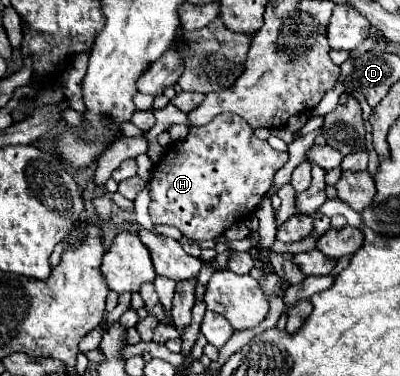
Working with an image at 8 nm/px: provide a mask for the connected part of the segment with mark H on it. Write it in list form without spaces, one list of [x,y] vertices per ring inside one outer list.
[[[222,113],[202,127],[190,127],[188,139],[170,145],[164,159],[152,171],[152,223],[172,225],[196,241],[216,239],[256,209],[272,187],[274,173],[286,161],[288,153],[274,151],[234,113]]]

